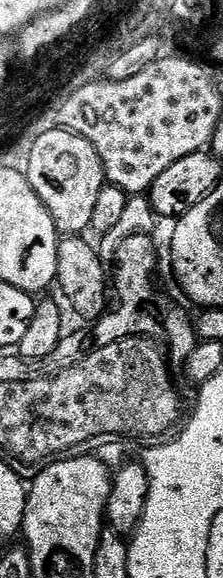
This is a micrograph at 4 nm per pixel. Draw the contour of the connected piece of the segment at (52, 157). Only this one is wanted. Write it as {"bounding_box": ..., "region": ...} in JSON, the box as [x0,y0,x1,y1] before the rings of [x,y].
{"bounding_box":[27,128,107,236],"region":[[[64,128],[44,133],[33,142],[27,175],[31,188],[54,218],[62,235],[81,236],[90,229],[95,216],[95,203],[107,179],[99,152],[91,143],[83,140],[83,136]]]}

